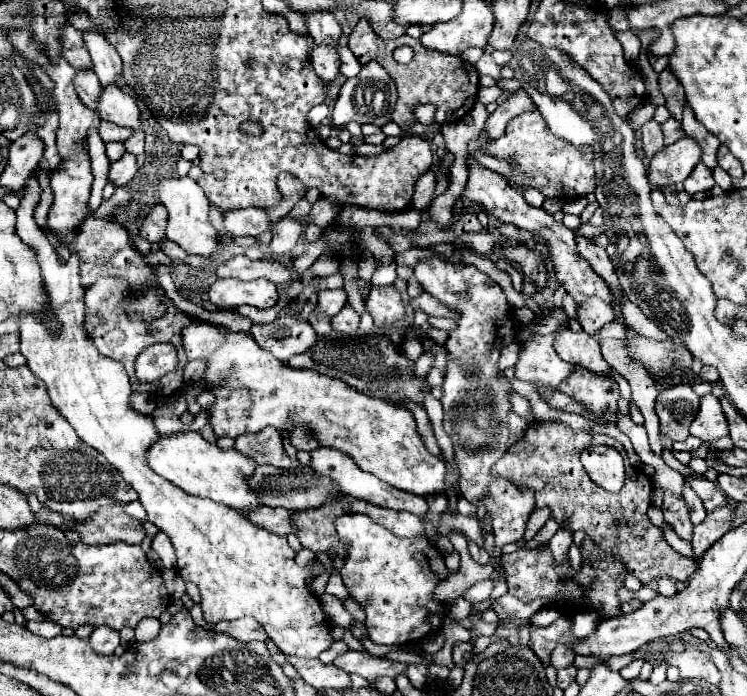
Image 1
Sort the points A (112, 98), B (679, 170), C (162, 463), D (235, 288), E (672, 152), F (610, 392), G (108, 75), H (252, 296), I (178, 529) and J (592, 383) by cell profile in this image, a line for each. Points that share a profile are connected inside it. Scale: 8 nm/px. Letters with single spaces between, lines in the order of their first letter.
A
B E
C
D H
F J
G
I

